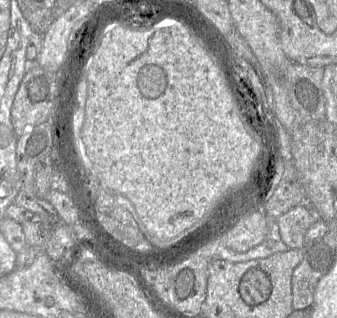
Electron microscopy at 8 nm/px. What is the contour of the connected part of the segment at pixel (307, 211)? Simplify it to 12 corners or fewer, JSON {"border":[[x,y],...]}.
{"border":[[297,205],[276,223],[287,247],[301,249],[306,231],[320,218]]}

